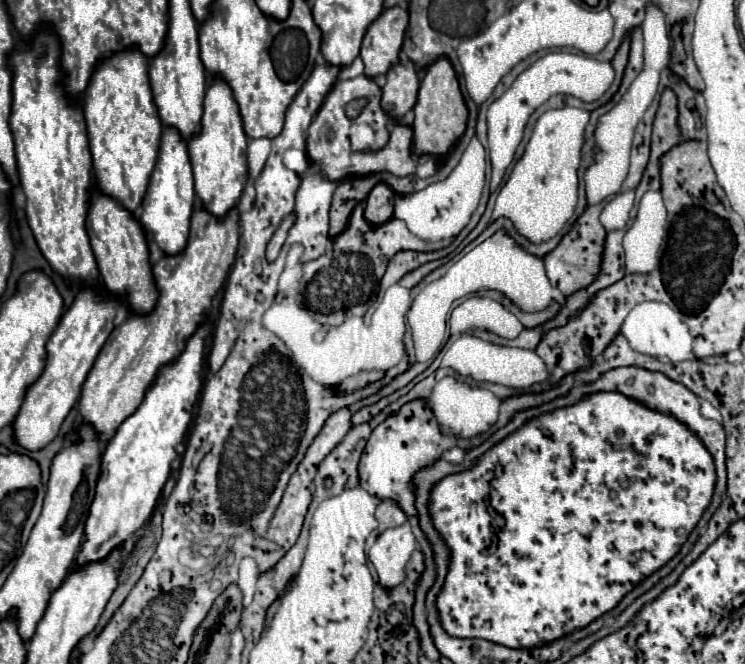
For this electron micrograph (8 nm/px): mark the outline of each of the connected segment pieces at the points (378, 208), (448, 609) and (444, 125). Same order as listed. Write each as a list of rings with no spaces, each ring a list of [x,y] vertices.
[[[377,184],[365,202],[365,218],[375,226],[389,222],[393,218],[393,202],[395,192],[385,184]]]
[[[619,392],[591,394],[575,406],[559,408],[551,414],[539,416],[535,422],[529,422],[493,446],[471,470],[443,478],[431,492],[429,510],[433,524],[451,548],[449,574],[445,578],[443,590],[437,596],[443,628],[455,638],[483,638],[507,648],[537,648],[537,644],[549,644],[549,640],[559,640],[589,626],[593,620],[613,610],[627,592],[645,580],[647,574],[657,572],[679,552],[691,530],[697,526],[703,510],[709,506],[715,482],[713,458],[687,426],[677,422],[673,416],[665,416],[645,408],[639,402],[633,402]]]
[[[439,58],[433,66],[427,68],[413,112],[415,112],[413,152],[417,156],[425,156],[425,154],[445,156],[451,150],[451,146],[463,136],[467,124],[467,106],[463,102],[453,66],[447,58]]]

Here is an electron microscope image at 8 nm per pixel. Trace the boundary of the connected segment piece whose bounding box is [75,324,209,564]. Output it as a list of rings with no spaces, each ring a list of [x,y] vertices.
[[[207,324],[197,328],[197,332],[187,340],[181,356],[173,364],[167,364],[159,370],[157,380],[147,390],[145,400],[137,412],[131,414],[109,440],[101,458],[101,474],[75,564],[105,560],[113,548],[123,548],[125,542],[133,538],[151,518],[159,494],[169,478],[171,462],[177,456],[175,446],[183,440],[185,430],[193,418],[193,406],[201,390],[203,348],[207,334]]]

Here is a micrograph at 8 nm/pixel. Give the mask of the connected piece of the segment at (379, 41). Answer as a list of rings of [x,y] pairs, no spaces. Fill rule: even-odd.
[[[395,6],[383,10],[383,14],[369,26],[361,44],[365,76],[369,78],[383,76],[393,64],[399,62],[399,50],[403,46],[407,22],[409,22],[407,10]]]

